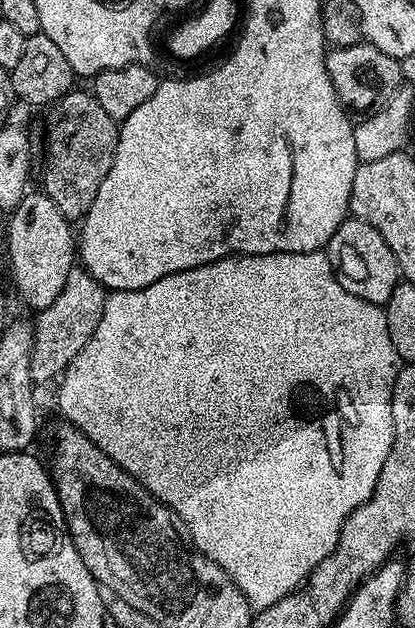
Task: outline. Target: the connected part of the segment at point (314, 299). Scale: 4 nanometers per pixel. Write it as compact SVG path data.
M324 250L229 255L195 269L171 273L143 289L106 294L103 317L99 317L91 341L79 349L56 384L57 407L64 422L78 427L111 461L139 480L157 500L179 513L194 545L232 577L250 605L260 609L275 605L275 601L290 595L309 578L319 561L335 549L351 513L371 497L393 444L391 401L398 370L399 360L387 333L384 306L347 293L339 285Z

